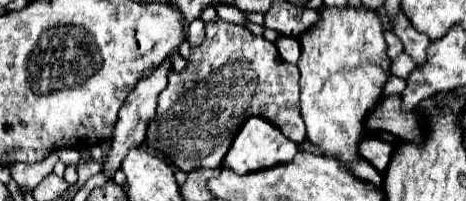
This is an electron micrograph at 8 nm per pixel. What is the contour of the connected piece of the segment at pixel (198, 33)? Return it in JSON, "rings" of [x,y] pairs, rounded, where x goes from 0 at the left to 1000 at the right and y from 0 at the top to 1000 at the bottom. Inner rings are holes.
{"rings":[[[421,95],[408,114],[408,144],[403,144],[403,214],[408,224],[429,224],[438,194],[438,104],[433,95]]]}

